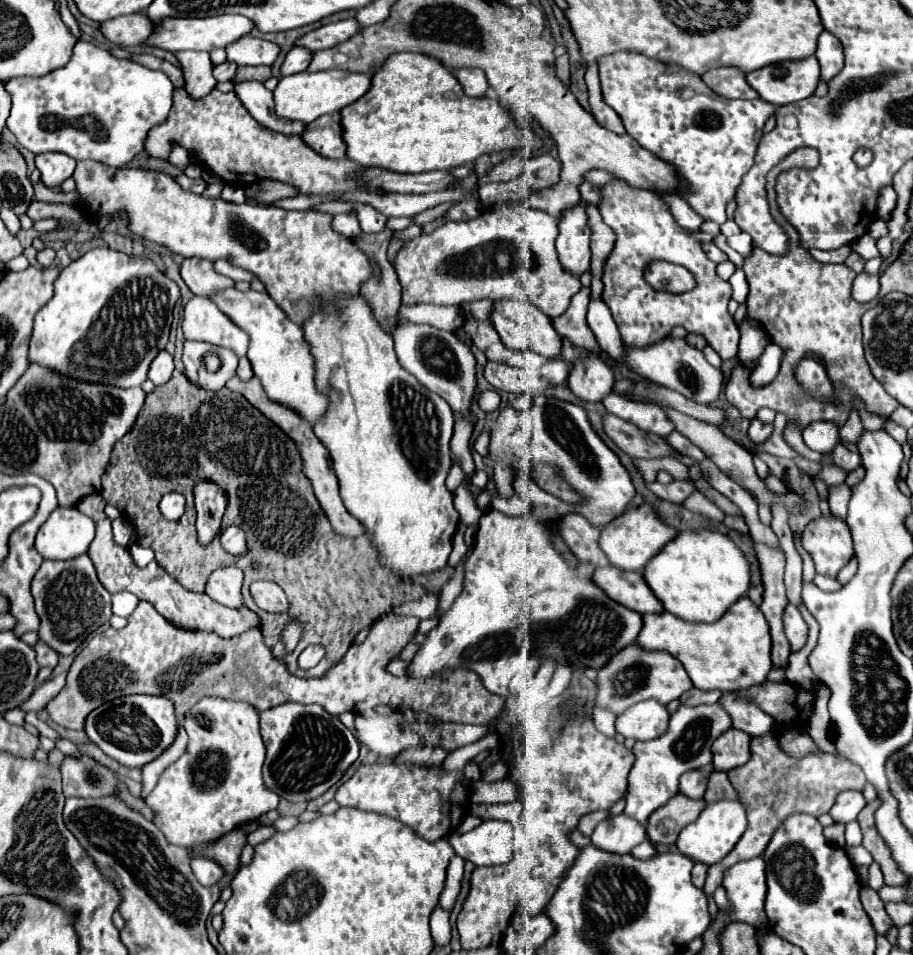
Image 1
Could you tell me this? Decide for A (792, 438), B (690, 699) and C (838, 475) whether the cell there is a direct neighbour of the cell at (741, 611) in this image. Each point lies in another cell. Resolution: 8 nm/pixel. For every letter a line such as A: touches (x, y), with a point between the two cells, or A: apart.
A: apart
B: touches (707, 690)
C: apart

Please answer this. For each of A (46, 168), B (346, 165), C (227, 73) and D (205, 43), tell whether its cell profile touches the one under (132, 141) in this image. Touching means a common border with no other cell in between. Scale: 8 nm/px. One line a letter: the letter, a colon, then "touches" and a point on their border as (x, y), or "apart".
A: touches (58, 152)
B: touches (161, 121)
C: apart
D: apart

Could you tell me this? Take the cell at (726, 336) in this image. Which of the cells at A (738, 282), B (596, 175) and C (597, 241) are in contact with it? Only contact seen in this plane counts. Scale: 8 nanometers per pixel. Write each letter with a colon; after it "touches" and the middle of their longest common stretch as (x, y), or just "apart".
A: touches (730, 289)
B: touches (608, 182)
C: touches (610, 250)

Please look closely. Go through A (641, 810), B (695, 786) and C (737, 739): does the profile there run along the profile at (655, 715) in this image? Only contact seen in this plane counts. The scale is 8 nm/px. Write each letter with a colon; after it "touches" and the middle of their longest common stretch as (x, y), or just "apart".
A: touches (659, 735)
B: apart
C: apart

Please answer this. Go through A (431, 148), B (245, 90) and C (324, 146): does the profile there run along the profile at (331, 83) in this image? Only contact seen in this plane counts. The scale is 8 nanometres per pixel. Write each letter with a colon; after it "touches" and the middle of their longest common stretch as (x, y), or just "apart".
A: touches (360, 96)
B: touches (281, 117)
C: touches (320, 116)

